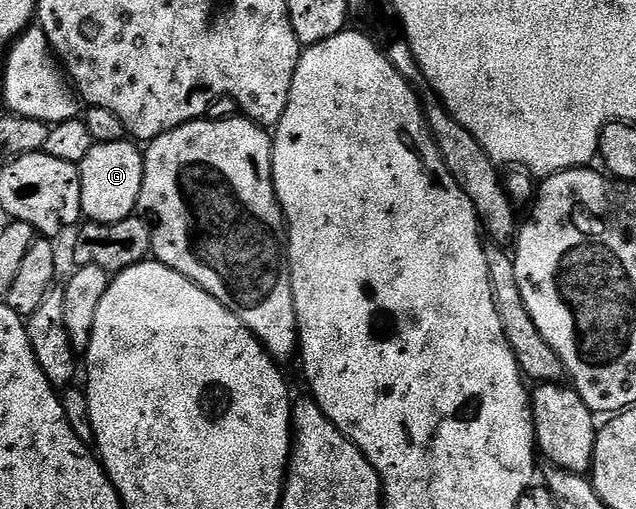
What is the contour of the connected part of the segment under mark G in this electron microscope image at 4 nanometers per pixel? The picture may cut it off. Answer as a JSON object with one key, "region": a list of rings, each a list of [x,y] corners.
{"region":[[[133,141],[94,143],[91,153],[81,162],[81,214],[91,223],[114,223],[136,212],[139,189],[143,189],[142,148]]]}

